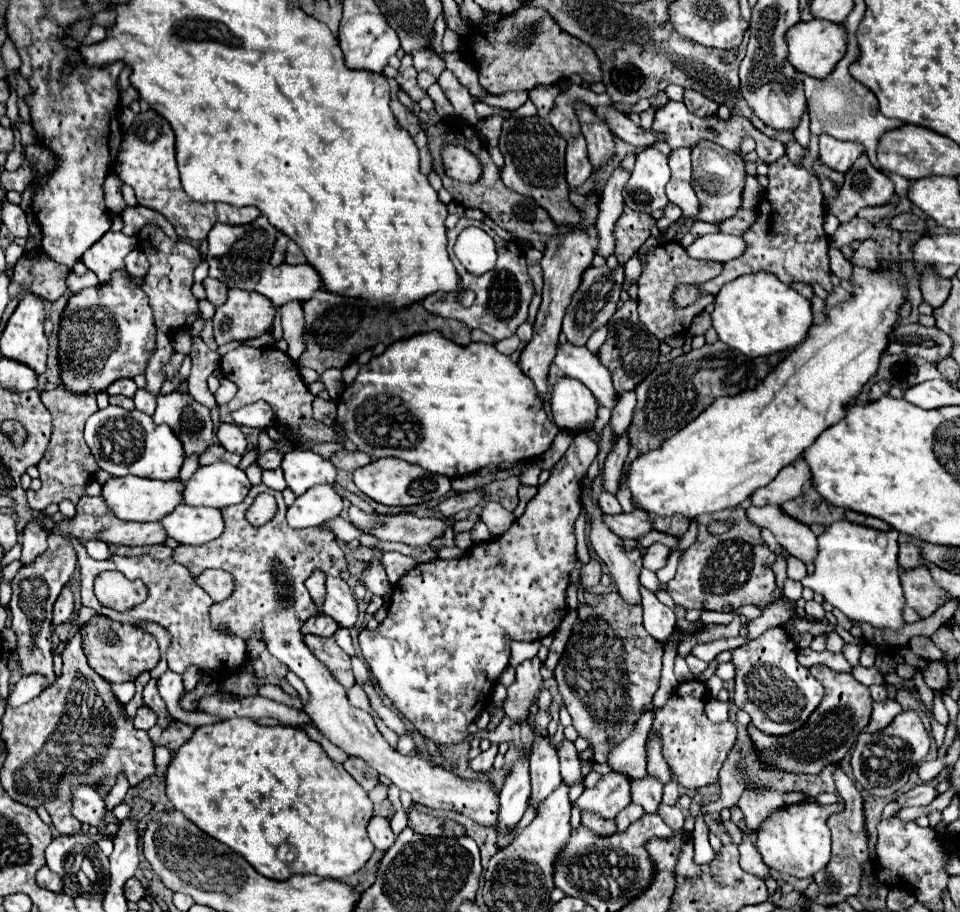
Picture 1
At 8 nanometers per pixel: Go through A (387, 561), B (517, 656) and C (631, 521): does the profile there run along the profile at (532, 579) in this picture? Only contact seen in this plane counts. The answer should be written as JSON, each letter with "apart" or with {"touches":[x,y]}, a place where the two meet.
{"A":{"touches":[404,575]},"B":{"touches":[519,641]},"C":"apart"}

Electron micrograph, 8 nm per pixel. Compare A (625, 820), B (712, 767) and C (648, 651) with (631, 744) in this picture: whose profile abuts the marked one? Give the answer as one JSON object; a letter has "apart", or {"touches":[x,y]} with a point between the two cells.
{"A":"apart","B":{"touches":[651,723]},"C":{"touches":[627,736]}}

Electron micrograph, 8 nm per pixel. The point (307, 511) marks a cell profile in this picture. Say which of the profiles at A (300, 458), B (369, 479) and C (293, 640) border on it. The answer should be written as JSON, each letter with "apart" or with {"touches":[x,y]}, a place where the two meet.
{"A":{"touches":[313,486]},"B":"apart","C":{"touches":[294,527]}}

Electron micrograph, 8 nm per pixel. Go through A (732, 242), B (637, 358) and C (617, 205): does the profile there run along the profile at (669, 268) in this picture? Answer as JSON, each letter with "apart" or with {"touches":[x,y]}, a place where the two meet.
{"A":{"touches":[703,258]},"B":{"touches":[643,324]},"C":"apart"}

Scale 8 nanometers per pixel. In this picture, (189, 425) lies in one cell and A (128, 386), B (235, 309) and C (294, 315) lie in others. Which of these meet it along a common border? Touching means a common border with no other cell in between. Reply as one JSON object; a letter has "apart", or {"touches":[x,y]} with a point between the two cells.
{"A":"apart","B":"apart","C":"apart"}

